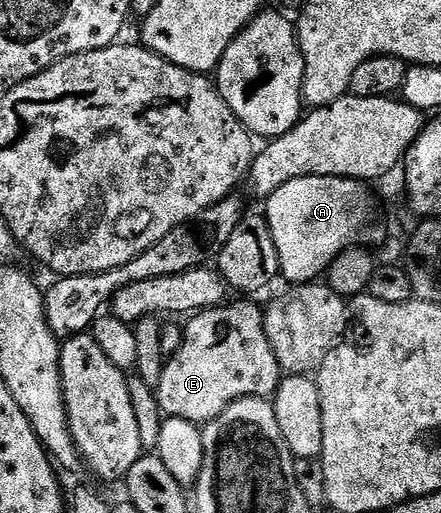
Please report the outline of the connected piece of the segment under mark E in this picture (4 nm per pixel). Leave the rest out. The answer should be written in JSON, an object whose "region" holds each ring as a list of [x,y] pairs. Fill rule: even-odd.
{"region":[[[227,302],[221,307],[212,307],[208,311],[191,314],[185,320],[182,332],[183,341],[177,355],[165,360],[162,376],[156,392],[159,409],[163,416],[172,419],[187,419],[199,425],[205,425],[217,417],[229,403],[237,399],[270,399],[278,390],[284,378],[276,353],[265,335],[263,308],[254,303]]]}

